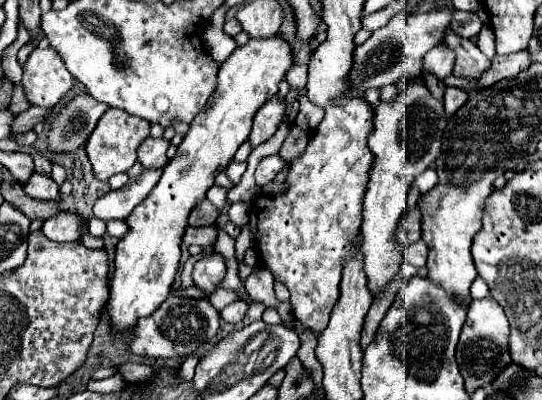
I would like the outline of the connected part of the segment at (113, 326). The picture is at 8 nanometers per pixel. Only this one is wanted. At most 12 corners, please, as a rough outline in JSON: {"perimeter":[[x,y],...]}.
{"perimeter":[[279,34],[221,64],[155,190],[125,220],[105,312],[169,296],[191,208],[293,66]]}

